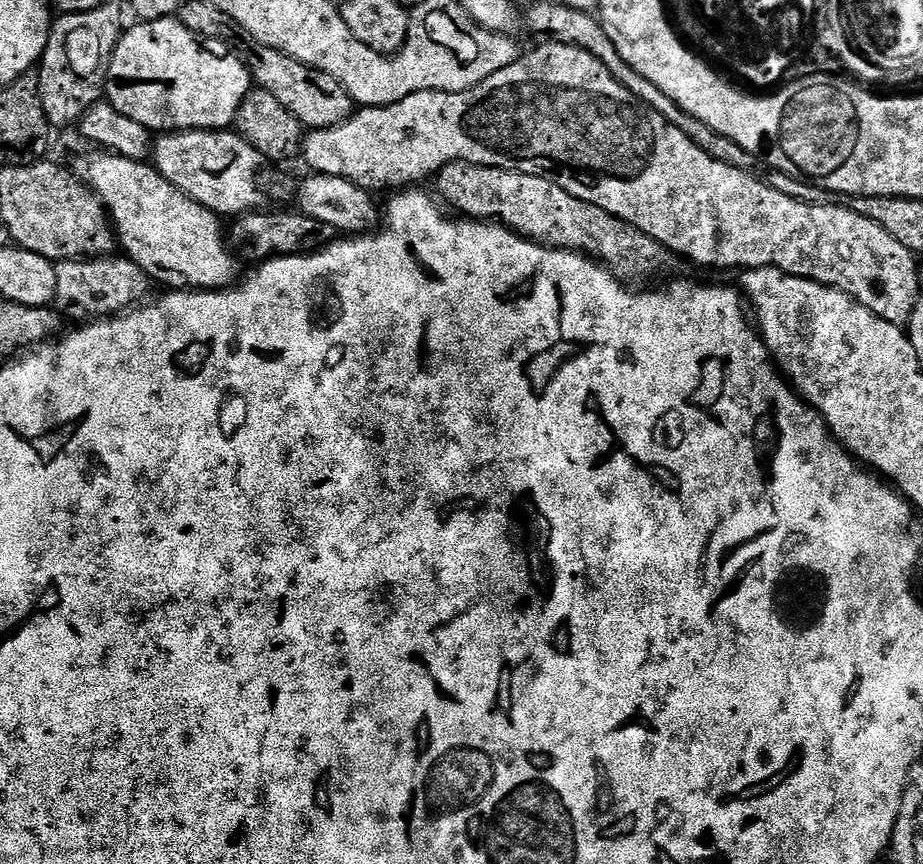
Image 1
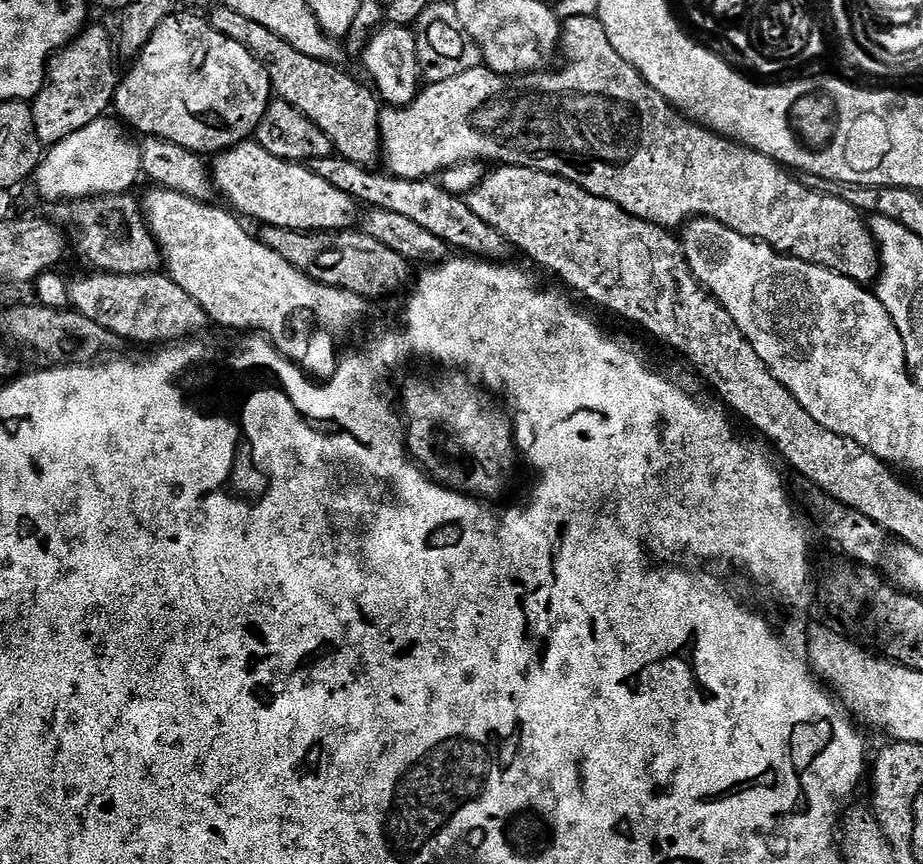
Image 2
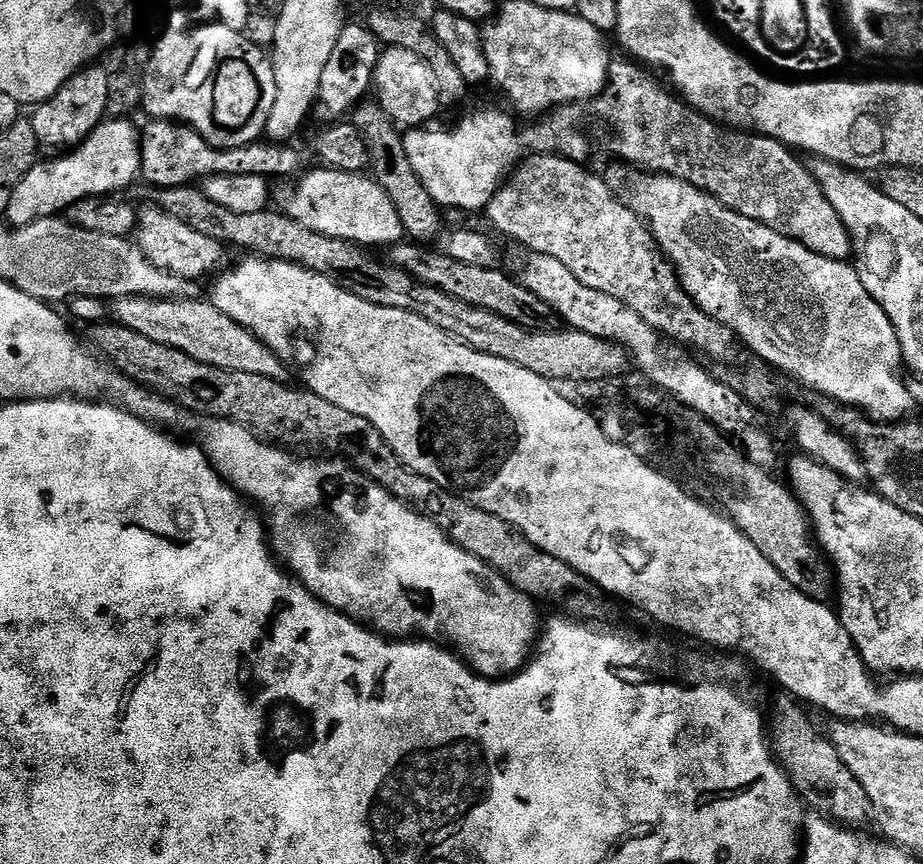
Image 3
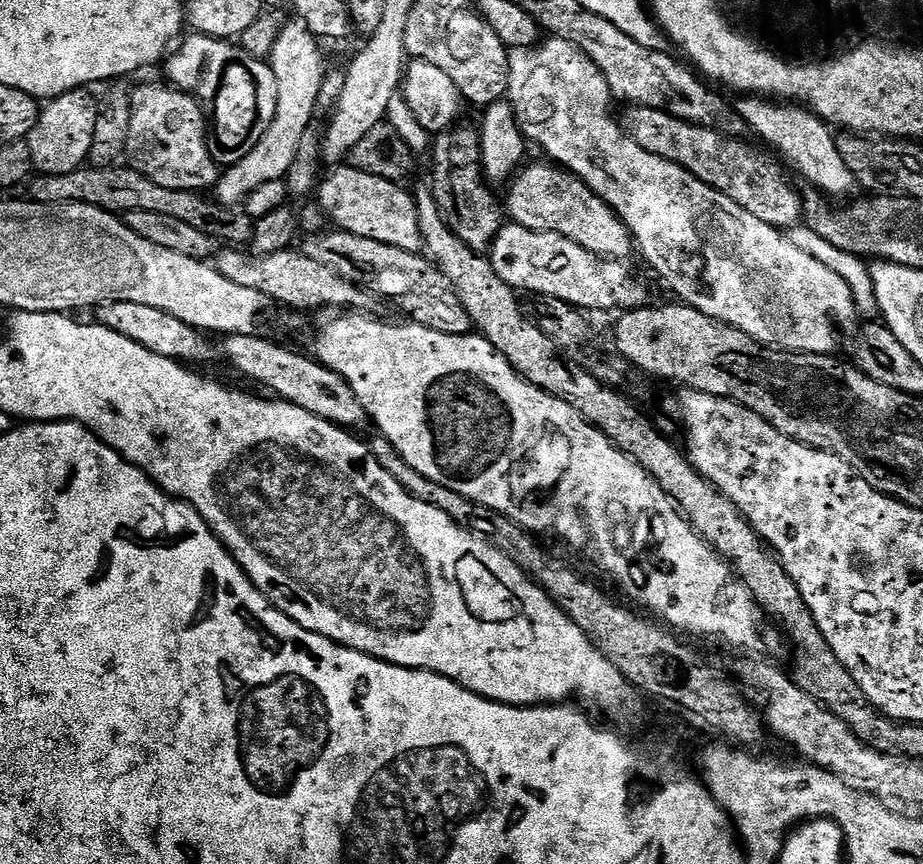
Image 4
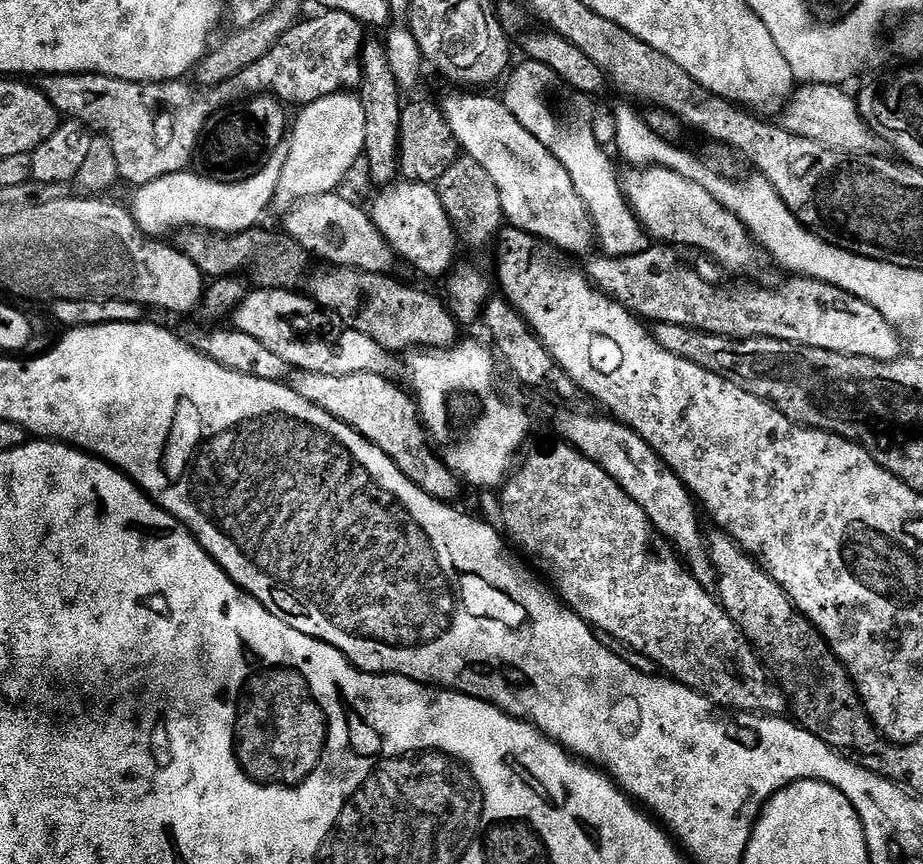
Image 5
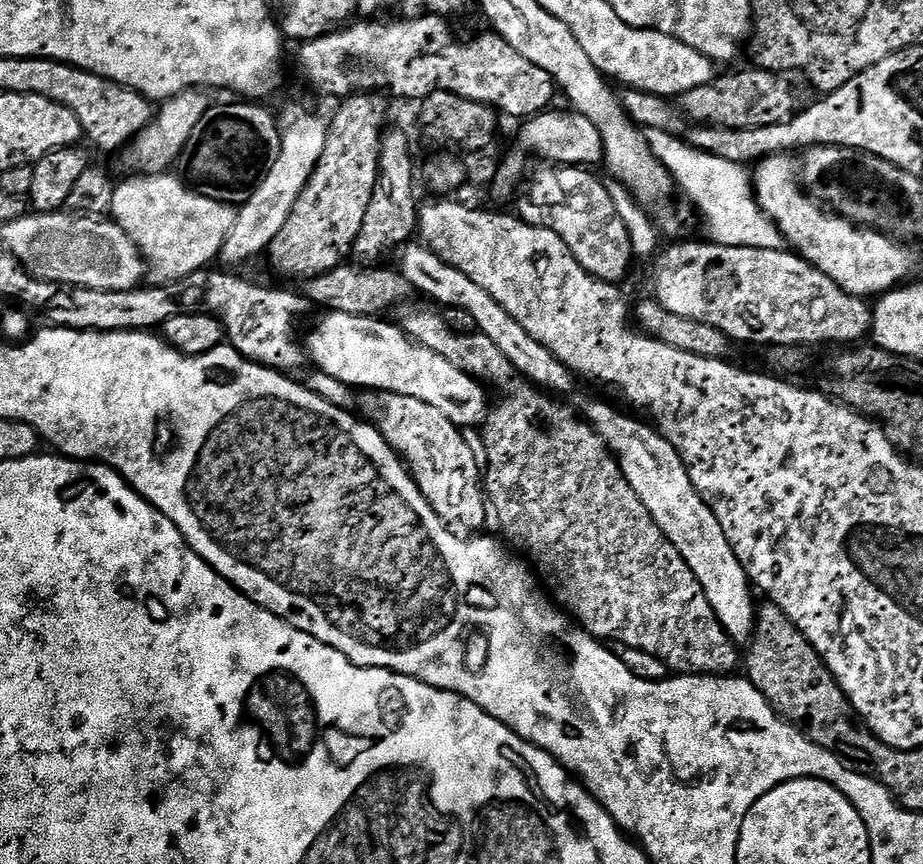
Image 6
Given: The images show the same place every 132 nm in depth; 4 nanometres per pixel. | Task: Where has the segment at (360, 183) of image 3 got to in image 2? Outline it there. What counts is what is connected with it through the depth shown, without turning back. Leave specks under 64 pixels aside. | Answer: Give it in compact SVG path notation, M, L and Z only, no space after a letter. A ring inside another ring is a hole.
M255 142L238 144L219 153L215 160L216 165L213 163L210 168L215 187L241 217L253 216L261 225L286 226L303 232L343 232L355 225L356 199L312 173L303 163L274 158Z

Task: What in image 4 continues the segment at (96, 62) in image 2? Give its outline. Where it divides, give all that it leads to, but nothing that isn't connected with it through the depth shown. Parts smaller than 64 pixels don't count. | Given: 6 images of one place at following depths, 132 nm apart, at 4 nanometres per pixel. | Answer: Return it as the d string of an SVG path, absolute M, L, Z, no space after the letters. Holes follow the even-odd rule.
M88 90L67 92L47 101L41 107L38 122L34 126L32 133L26 138L30 146L32 167L37 173L45 176L70 174L70 170L78 170L88 164L90 146L94 146L94 122L98 118L98 110L96 109L98 100L95 95L92 97L90 93L91 91Z

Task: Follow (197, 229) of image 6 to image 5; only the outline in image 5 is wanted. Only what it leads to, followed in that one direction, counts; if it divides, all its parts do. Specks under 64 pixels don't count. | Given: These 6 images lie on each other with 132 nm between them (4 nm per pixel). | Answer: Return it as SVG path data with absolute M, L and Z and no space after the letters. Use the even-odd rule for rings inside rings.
M287 143L280 144L278 150L268 159L260 169L233 184L211 180L209 176L201 176L199 171L185 170L166 174L166 178L158 178L149 184L141 184L135 189L136 197L130 203L132 217L136 219L136 225L140 231L149 238L164 238L171 228L175 230L187 230L199 228L201 232L214 232L217 234L231 234L234 232L245 232L257 227L264 216L264 211L276 200L276 191L282 178L282 170L286 166L286 154L288 153Z

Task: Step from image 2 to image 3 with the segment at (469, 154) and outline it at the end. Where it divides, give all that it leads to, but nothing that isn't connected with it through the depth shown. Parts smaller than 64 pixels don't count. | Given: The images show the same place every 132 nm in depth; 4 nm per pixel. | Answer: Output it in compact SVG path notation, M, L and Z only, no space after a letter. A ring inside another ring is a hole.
M628 58L623 59L613 59L609 63L608 82L599 96L583 102L569 102L551 109L547 115L533 123L537 124L528 133L526 131L523 133L523 143L527 147L529 144L533 153L555 154L577 162L588 162L592 156L592 148L601 148L602 151L617 156L620 159L617 161L637 170L673 176L690 182L695 188L710 194L730 210L754 222L762 222L762 226L770 226L770 230L806 246L806 250L814 254L843 261L847 261L853 255L852 240L842 218L838 218L838 210L830 206L826 194L818 186L809 167L803 165L793 151L779 144L777 140L771 140L769 136L737 130L709 120L671 91L668 93L666 89L652 84L651 78L643 72L645 69L639 63Z

